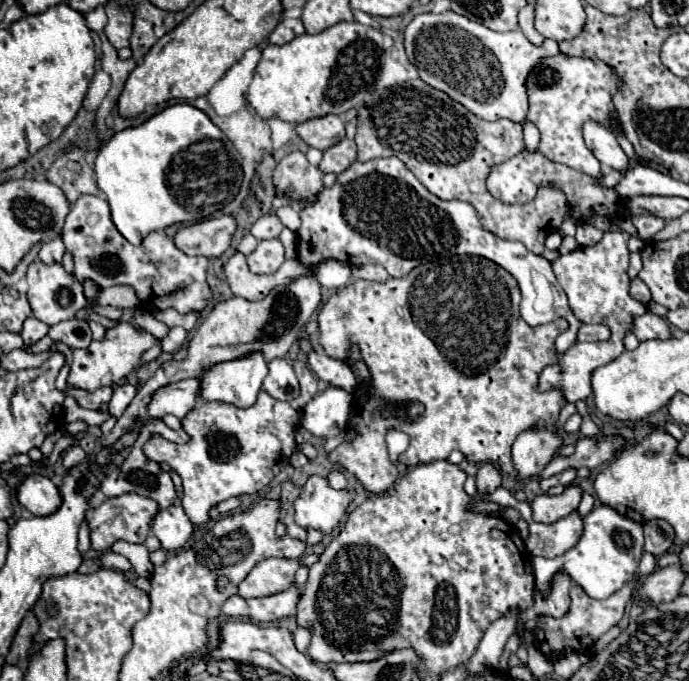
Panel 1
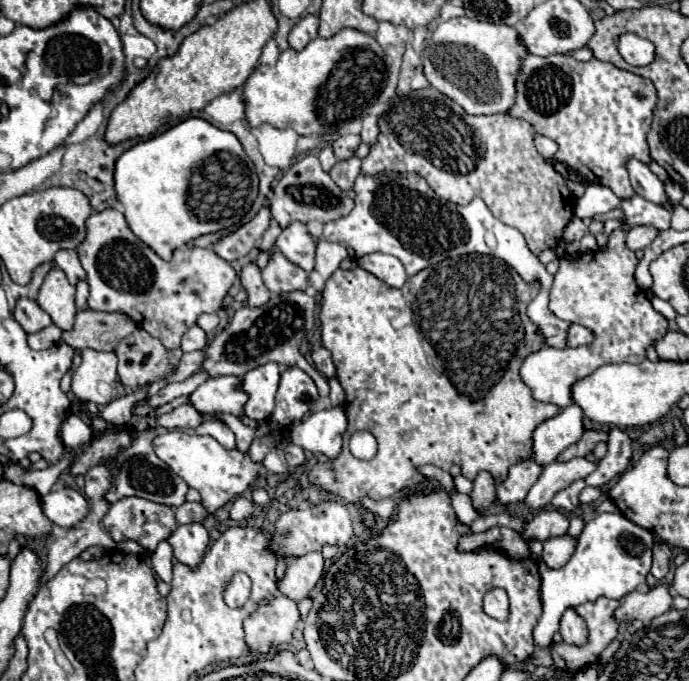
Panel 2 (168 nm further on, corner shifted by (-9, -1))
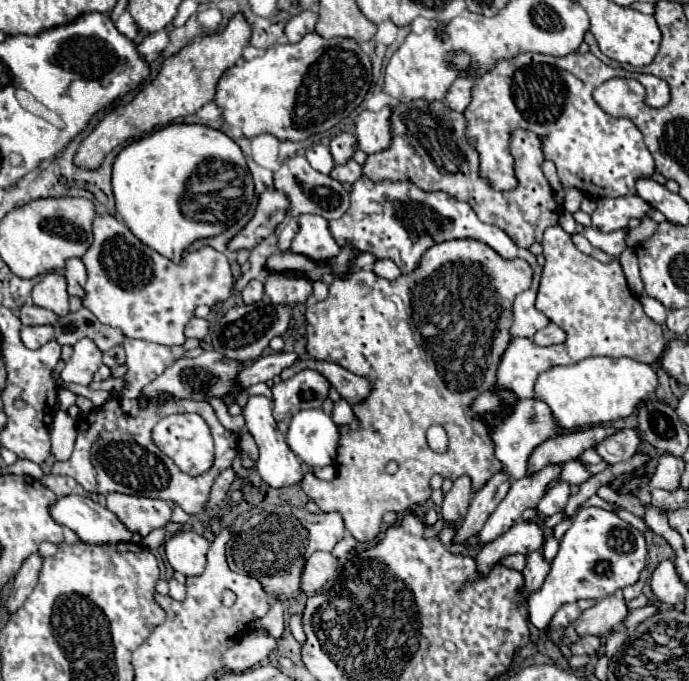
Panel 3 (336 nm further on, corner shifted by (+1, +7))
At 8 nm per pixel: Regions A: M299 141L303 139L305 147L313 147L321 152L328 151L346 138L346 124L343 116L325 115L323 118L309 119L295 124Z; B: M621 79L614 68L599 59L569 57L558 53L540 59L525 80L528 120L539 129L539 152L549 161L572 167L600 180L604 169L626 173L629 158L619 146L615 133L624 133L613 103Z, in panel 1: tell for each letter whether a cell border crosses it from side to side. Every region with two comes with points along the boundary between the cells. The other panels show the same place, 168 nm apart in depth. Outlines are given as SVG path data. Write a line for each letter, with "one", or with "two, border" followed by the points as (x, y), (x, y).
A: one
B: two, border (614, 134), (596, 121), (587, 121), (581, 127), (584, 144), (592, 152), (603, 169)

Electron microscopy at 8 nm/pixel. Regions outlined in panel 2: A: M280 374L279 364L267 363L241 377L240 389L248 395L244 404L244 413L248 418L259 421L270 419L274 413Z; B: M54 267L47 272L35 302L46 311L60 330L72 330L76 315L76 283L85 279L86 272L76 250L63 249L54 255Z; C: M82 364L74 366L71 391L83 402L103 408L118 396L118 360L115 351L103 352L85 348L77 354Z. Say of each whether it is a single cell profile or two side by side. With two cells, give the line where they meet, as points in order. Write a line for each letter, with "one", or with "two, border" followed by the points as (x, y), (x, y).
A: one
B: two, border (54, 266), (65, 275), (74, 285)
C: one

